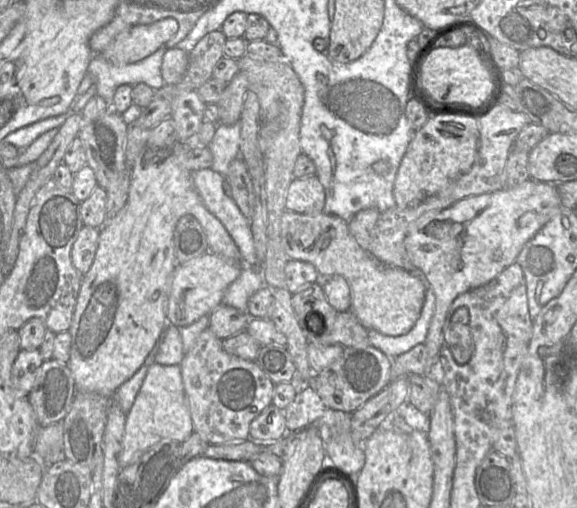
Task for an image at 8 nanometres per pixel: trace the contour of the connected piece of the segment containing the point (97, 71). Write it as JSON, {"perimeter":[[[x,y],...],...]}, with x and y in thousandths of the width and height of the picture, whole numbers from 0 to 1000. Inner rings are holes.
{"perimeter":[[[281,91],[256,112],[215,128],[198,128],[168,104],[156,120],[151,146],[168,169],[168,187],[175,189],[194,217],[199,179],[210,167],[232,169],[250,163],[269,179],[288,167],[279,146],[281,116],[288,98],[289,94]]]}

